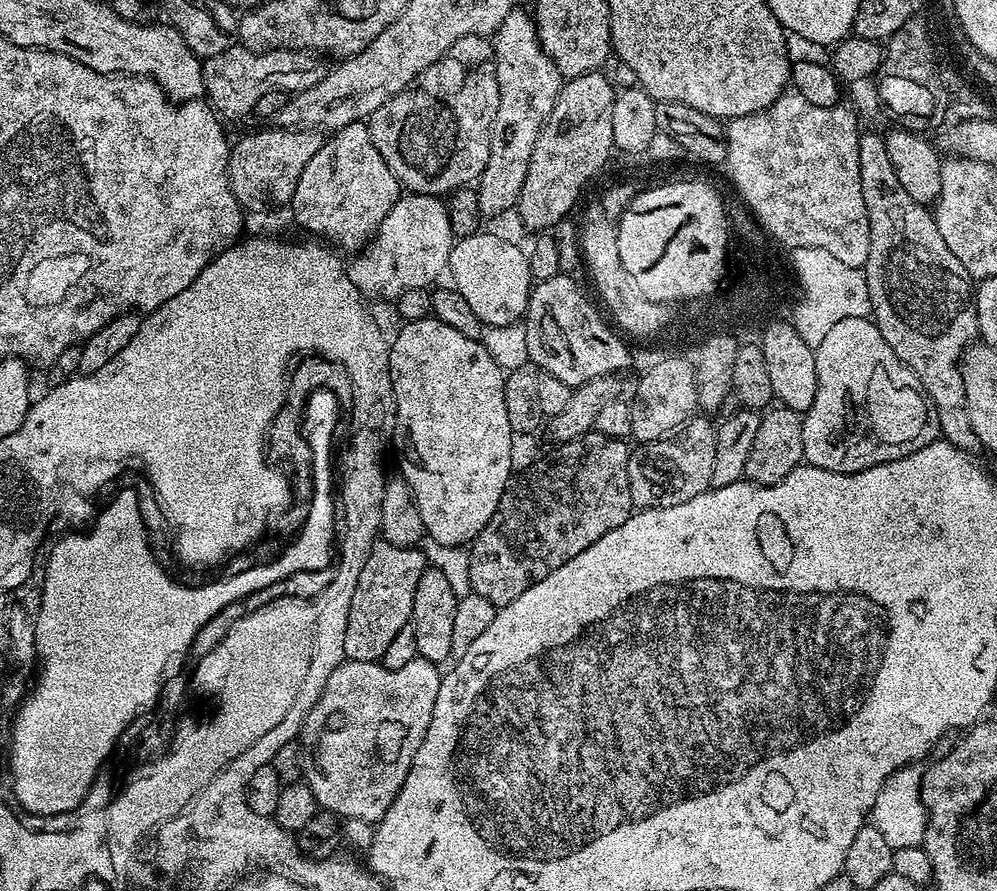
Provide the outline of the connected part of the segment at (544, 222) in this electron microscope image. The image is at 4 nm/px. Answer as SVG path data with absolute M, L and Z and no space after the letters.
M601 71L587 72L585 75L571 77L560 89L554 110L548 115L543 130L535 142L534 153L530 156L530 170L526 182L522 182L518 213L520 220L528 228L552 230L552 227L575 206L584 192L584 187L591 182L592 176L600 172L600 167L607 162L614 152L612 134L612 109L616 100L616 90L611 79Z

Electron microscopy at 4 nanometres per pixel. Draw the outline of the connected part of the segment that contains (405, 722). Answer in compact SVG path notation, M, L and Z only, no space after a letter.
M419 658L406 662L402 670L390 670L380 662L345 659L338 670L330 674L326 690L322 690L322 698L314 702L314 710L306 714L298 728L303 783L310 786L321 809L344 820L375 823L384 819L386 810L390 810L394 798L398 798L398 790L402 790L402 782L406 782L406 774L410 774L410 766L414 762L414 754L418 754L418 746L422 746L422 738L426 738L441 675L437 665Z

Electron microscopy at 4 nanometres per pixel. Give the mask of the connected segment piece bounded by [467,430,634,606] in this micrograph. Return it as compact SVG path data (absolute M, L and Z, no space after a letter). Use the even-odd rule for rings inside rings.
M595 430L571 440L568 444L553 447L549 456L536 460L524 473L517 475L502 494L494 518L476 535L467 553L469 586L491 604L503 606L514 602L527 588L537 584L546 574L566 566L570 558L578 558L582 550L594 546L598 538L618 530L622 522L631 518L634 505L630 498L628 473L628 440L610 438Z

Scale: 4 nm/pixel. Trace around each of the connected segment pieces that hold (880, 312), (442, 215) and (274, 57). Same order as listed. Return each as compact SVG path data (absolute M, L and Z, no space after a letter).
M861 133L858 170L862 182L862 202L866 202L866 214L870 222L870 254L866 254L863 270L870 294L871 319L878 326L882 338L886 338L886 346L890 346L890 350L894 350L900 359L901 365L916 375L915 383L932 405L932 411L940 423L940 436L955 448L975 449L976 435L970 426L966 390L962 386L960 373L960 362L980 331L974 280L946 246L945 239L938 232L933 213L925 205L914 202L914 198L906 194L902 182L898 182L898 174L894 174L894 166L890 162L890 154L886 151L881 133Z
M404 194L396 201L395 206L382 218L375 236L368 241L359 254L351 257L347 265L348 277L365 297L377 296L380 300L395 302L406 290L428 288L435 285L440 275L448 272L451 248L454 243L447 203L438 196L421 196L419 194Z
M237 46L222 50L222 54L214 54L203 61L204 96L221 117L229 116L236 120L247 112L251 113L258 98L262 98L262 94L270 94L270 90L295 94L314 86L324 77L326 64L323 62L325 63L319 55L296 52L292 48L273 52L251 52L246 47Z

